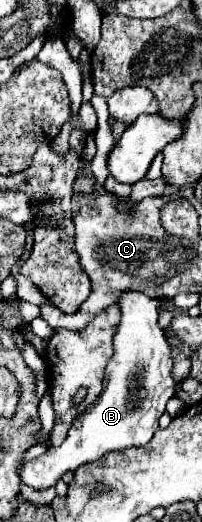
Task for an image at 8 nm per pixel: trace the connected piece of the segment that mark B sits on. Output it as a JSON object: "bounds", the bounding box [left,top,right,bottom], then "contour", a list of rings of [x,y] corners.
{"bounds":[19,292,175,490],"contour":[[[127,292],[121,296],[119,306],[121,324],[115,334],[115,354],[111,364],[107,364],[101,396],[75,418],[73,434],[67,436],[61,446],[51,446],[47,454],[23,464],[19,474],[23,484],[37,490],[55,486],[65,472],[75,472],[79,466],[91,464],[109,452],[145,446],[159,428],[157,422],[165,412],[167,402],[175,396],[171,348],[157,324],[161,302],[143,292]]]}

